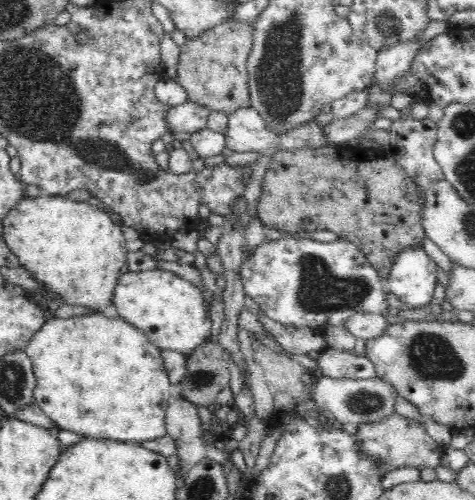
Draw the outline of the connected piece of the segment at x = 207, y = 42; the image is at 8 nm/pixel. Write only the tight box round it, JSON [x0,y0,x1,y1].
[177,17,255,113]

